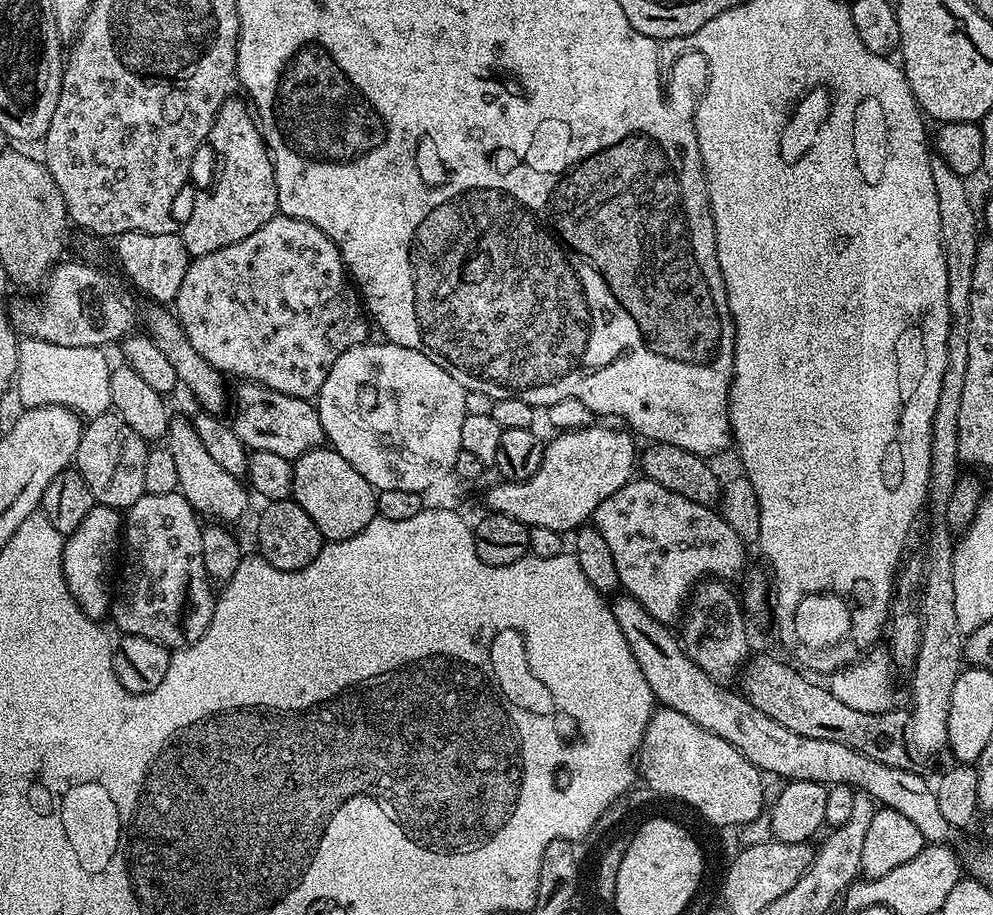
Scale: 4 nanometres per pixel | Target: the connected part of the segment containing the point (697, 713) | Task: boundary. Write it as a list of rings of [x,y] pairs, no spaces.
[[[627,594],[617,595],[611,601],[612,613],[614,614],[614,622],[618,622],[618,630],[622,630],[622,638],[626,638],[628,643],[628,651],[634,654],[636,665],[642,666],[642,674],[646,674],[646,682],[650,682],[650,690],[653,697],[663,707],[678,710],[678,714],[686,714],[686,718],[690,718],[690,722],[698,722],[698,726],[702,726],[702,730],[710,730],[710,734],[718,734],[718,738],[726,738],[726,742],[730,742],[730,746],[734,746],[739,752],[760,769],[761,773],[769,774],[773,772],[776,776],[781,776],[781,781],[801,780],[802,782],[818,782],[825,786],[834,784],[849,784],[857,793],[871,796],[877,805],[889,808],[890,810],[898,810],[898,814],[902,814],[906,818],[910,818],[910,822],[914,822],[914,826],[918,826],[918,830],[923,834],[928,844],[946,844],[951,845],[952,839],[958,836],[957,829],[950,826],[950,822],[946,822],[946,818],[942,818],[942,814],[938,814],[938,798],[936,797],[936,789],[931,783],[928,784],[922,777],[912,768],[895,768],[894,766],[882,766],[882,762],[874,762],[874,758],[866,758],[866,754],[862,754],[858,750],[850,750],[850,746],[842,746],[842,742],[826,742],[826,738],[802,738],[802,734],[794,734],[794,730],[786,730],[786,726],[778,726],[778,722],[774,722],[774,718],[766,718],[766,714],[762,714],[762,710],[758,710],[754,706],[750,706],[750,702],[739,691],[731,692],[731,687],[725,686],[721,681],[716,680],[710,674],[706,674],[706,670],[698,667],[688,653],[684,650],[681,637],[672,633],[673,629],[667,624],[660,624],[658,618],[654,618],[654,614],[650,614],[650,610],[646,610],[646,606],[642,606],[633,596]]]

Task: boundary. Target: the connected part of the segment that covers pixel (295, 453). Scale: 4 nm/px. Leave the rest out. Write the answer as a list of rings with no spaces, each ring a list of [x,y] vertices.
[[[244,382],[234,392],[236,413],[230,417],[232,428],[245,448],[252,452],[270,451],[295,462],[302,454],[321,447],[326,437],[322,430],[320,415],[312,400],[294,398],[290,394],[278,394],[255,382]]]

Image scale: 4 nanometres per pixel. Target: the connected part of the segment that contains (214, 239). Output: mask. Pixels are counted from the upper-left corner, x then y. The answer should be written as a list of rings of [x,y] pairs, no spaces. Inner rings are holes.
[[[229,98],[224,101],[207,139],[210,148],[212,144],[213,150],[220,155],[220,177],[212,192],[202,193],[193,202],[184,220],[184,229],[178,232],[192,258],[214,254],[214,250],[222,250],[222,246],[234,246],[234,242],[250,238],[258,226],[270,222],[270,218],[278,212],[272,153],[260,135],[260,125],[249,101],[239,99]]]

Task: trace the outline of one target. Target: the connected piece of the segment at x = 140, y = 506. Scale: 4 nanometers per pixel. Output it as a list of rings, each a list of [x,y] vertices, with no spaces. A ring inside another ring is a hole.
[[[179,491],[145,494],[126,510],[122,520],[122,560],[128,563],[124,568],[124,581],[121,584],[119,581],[118,591],[113,595],[110,607],[110,620],[121,628],[119,631],[125,636],[150,638],[165,644],[169,650],[198,642],[208,629],[212,617],[214,584],[209,580],[202,562],[201,517]]]

